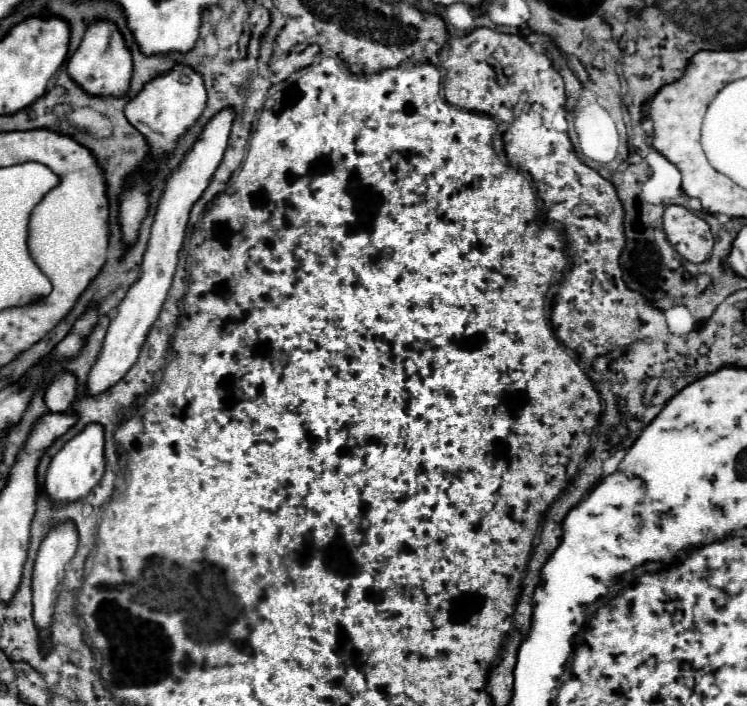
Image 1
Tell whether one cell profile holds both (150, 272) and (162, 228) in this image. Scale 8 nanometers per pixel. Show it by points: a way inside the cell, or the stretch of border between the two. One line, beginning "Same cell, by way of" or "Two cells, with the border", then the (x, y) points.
Same cell, by way of (159, 251)

